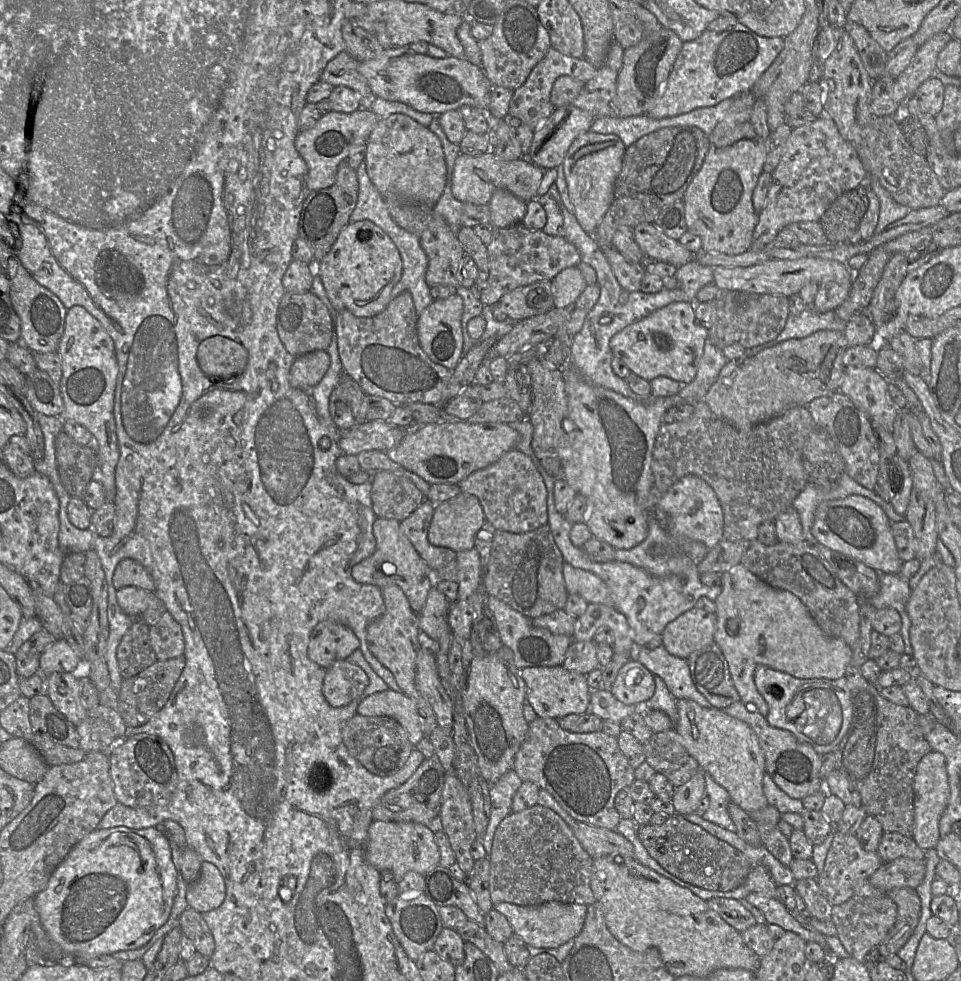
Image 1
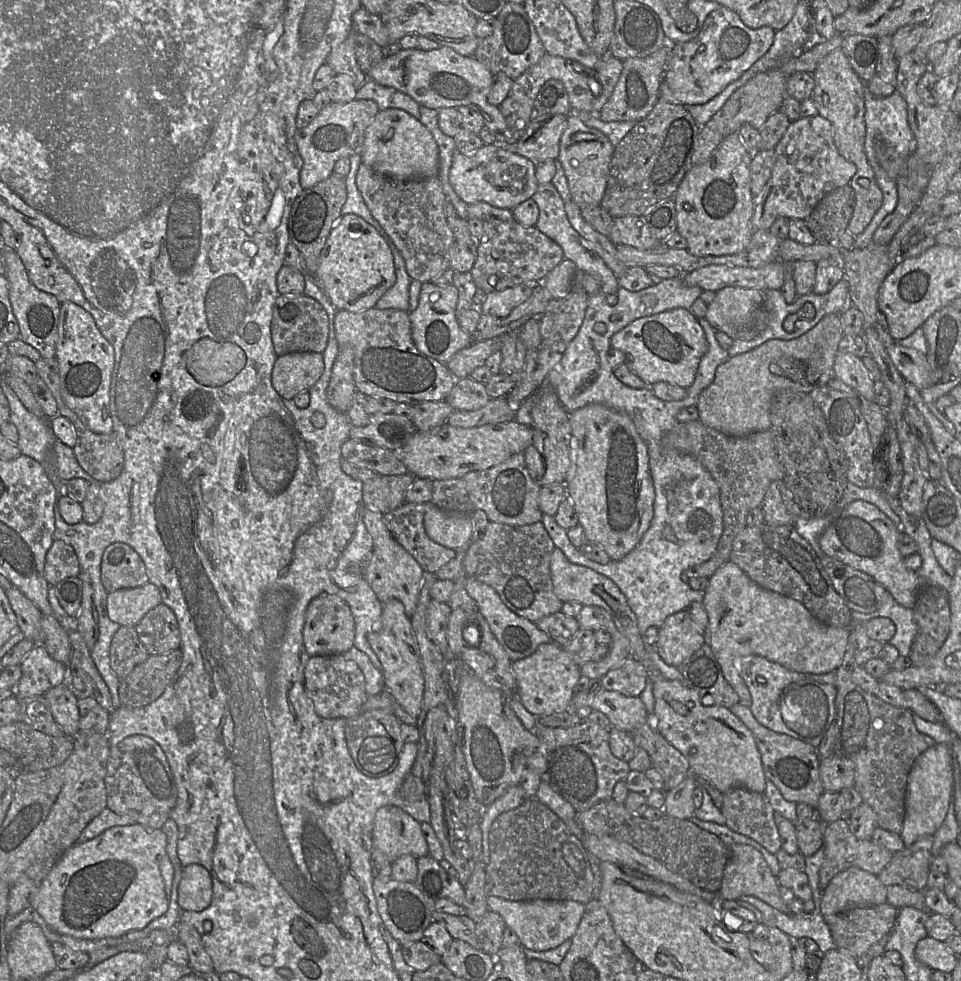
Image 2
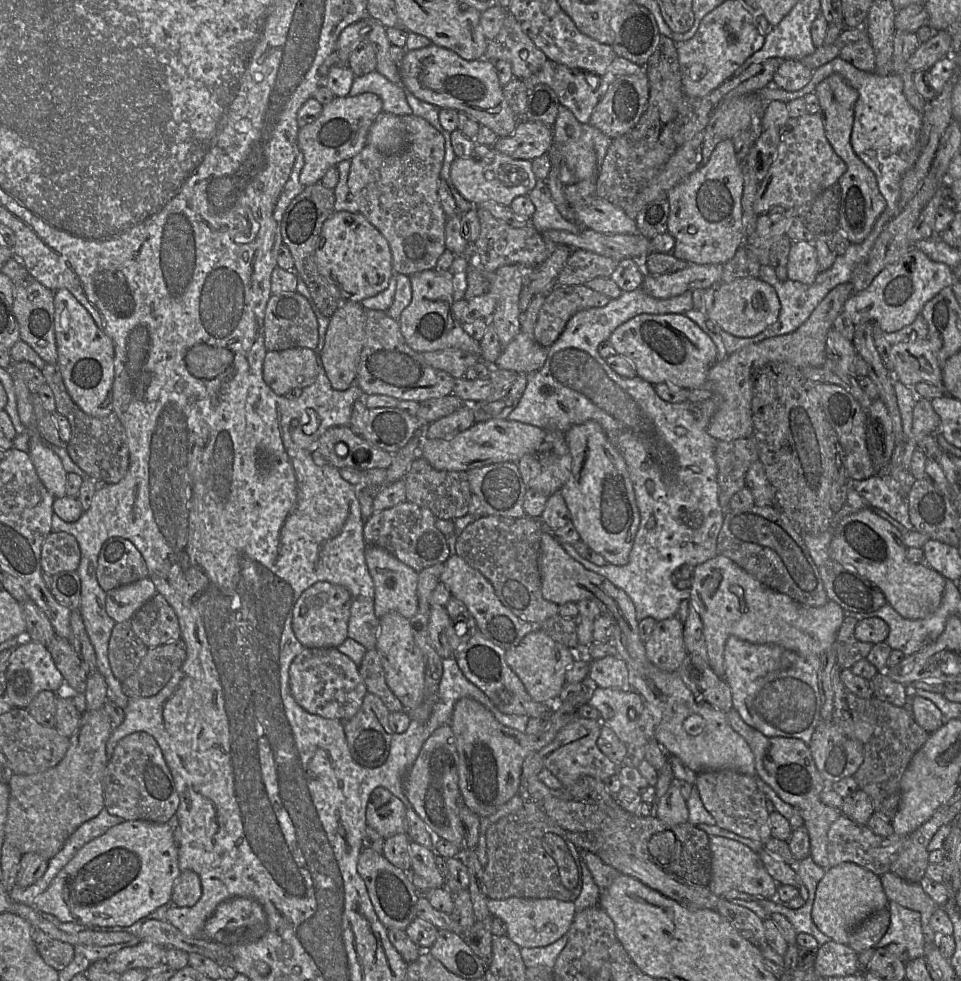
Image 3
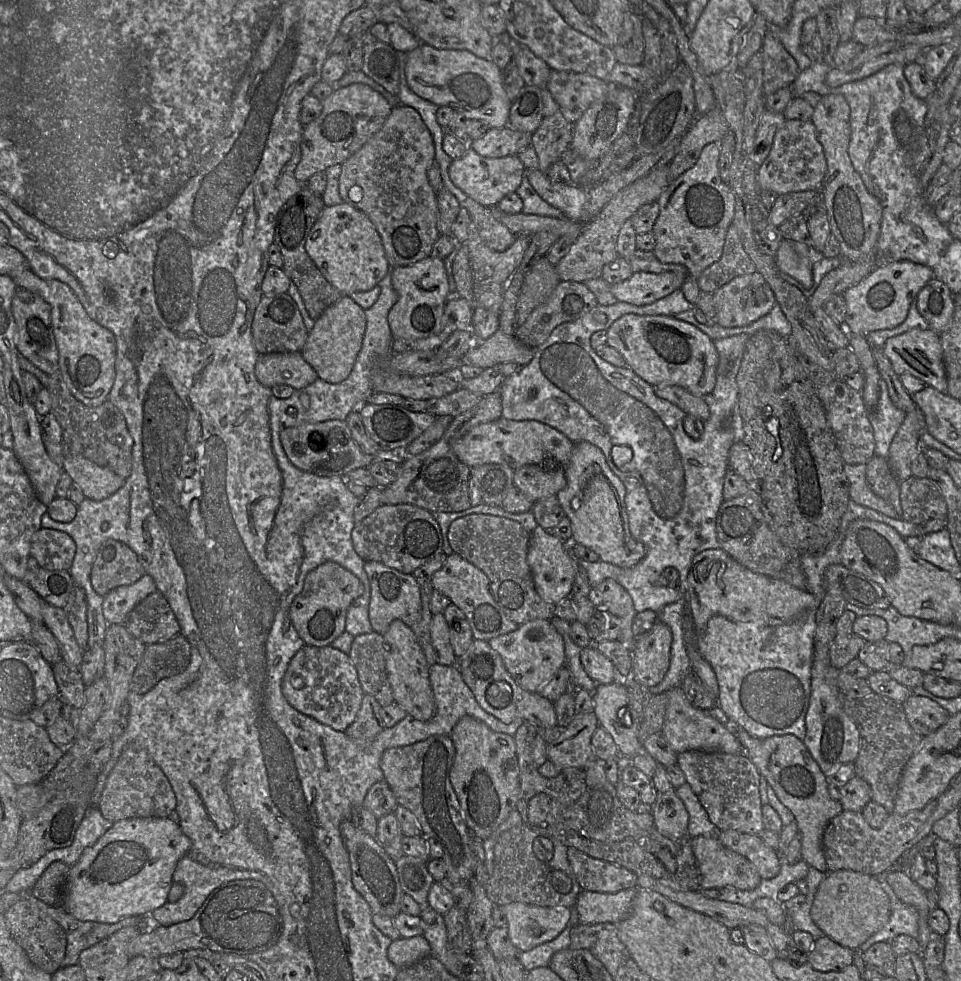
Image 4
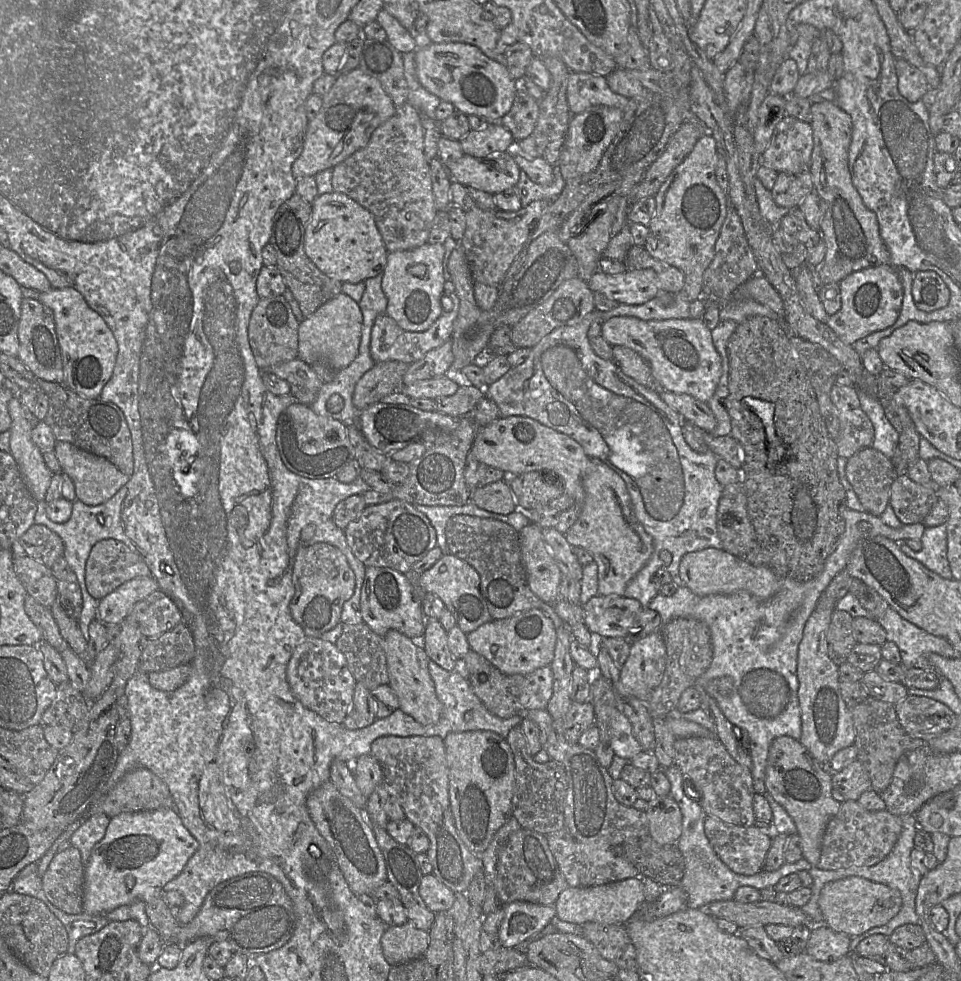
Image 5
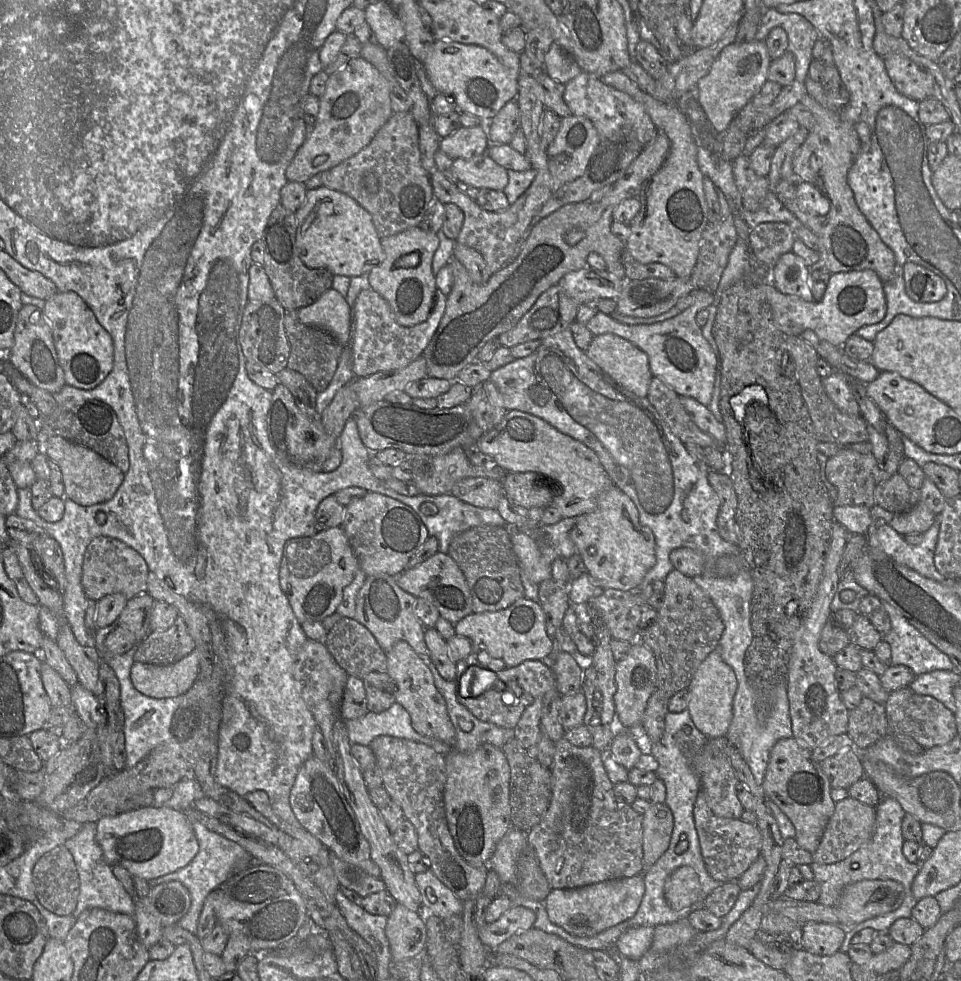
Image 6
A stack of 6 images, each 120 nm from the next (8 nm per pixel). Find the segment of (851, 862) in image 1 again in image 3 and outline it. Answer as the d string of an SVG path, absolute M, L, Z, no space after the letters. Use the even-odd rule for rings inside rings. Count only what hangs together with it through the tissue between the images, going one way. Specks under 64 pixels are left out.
M841 814L832 823L827 834L827 853L830 868L842 863L852 862L880 877L890 871L892 864L902 851L906 839L907 836L900 836L895 833L888 837L877 835L867 825L859 825L846 815Z

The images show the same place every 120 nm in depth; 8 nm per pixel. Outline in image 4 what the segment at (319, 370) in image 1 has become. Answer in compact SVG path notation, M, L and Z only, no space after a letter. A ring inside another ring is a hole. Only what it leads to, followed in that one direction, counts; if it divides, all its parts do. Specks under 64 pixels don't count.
M301 351L259 354L255 374L258 381L266 387L286 384L295 390L309 386L318 378Z

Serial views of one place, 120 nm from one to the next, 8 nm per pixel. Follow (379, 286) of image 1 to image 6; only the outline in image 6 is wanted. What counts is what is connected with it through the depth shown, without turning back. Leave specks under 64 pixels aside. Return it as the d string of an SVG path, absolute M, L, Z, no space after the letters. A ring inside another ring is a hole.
M325 186L309 189L305 201L295 215L298 256L307 267L324 268L333 275L354 277L368 274L384 260L381 238L376 231L371 214L350 196Z

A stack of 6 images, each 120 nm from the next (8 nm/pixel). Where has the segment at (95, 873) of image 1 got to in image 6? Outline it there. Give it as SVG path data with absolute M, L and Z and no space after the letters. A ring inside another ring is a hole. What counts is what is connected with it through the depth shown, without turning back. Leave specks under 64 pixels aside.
M165 805L141 807L102 818L97 822L97 841L109 866L122 866L146 881L187 866L200 849L192 821L183 811Z

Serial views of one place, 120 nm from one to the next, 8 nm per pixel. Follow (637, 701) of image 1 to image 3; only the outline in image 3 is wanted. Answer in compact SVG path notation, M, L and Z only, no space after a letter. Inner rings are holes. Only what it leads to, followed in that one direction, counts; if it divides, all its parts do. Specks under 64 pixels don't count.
M619 656L591 659L588 677L601 688L633 690L629 682L627 664Z

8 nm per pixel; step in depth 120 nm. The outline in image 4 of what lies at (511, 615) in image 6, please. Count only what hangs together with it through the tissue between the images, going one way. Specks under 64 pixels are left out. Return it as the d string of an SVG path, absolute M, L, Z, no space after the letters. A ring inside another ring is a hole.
M536 619L526 622L510 633L490 639L488 643L499 653L516 683L532 693L539 693L539 689L566 665L563 637L550 620Z

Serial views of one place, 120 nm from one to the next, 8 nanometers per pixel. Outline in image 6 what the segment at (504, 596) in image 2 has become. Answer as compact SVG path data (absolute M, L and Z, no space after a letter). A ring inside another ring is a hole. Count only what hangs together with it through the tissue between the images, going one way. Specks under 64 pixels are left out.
M483 525L463 531L452 539L447 554L464 573L472 597L473 612L503 610L525 597L521 568L506 526Z

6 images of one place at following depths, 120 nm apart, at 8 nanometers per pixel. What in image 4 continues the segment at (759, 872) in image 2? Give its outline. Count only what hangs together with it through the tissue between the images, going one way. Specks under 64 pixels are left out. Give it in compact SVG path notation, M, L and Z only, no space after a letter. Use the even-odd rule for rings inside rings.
M698 836L691 845L700 874L700 889L709 890L733 886L740 890L756 889L762 878L755 866L744 856L725 847L716 837Z

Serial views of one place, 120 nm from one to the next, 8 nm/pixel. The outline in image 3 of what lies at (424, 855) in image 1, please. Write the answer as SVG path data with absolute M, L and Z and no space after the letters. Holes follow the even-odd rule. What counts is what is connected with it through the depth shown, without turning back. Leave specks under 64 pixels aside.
M383 787L371 793L367 809L367 825L375 829L382 838L387 839L399 833L406 833L407 808L403 802Z

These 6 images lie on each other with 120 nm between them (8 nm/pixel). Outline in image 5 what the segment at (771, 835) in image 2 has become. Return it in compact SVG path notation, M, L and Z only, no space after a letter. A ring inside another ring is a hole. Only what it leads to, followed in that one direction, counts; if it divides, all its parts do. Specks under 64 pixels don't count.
M717 737L677 738L674 742L675 764L681 770L687 784L687 794L697 798L704 812L727 824L753 826L752 771L736 762Z

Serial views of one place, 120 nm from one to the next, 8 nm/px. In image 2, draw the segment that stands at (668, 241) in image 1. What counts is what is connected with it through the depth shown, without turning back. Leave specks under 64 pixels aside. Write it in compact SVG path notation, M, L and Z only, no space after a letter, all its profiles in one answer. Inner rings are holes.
M638 216L614 218L608 238L615 245L627 245L641 250L650 250L663 244L652 235L644 219Z

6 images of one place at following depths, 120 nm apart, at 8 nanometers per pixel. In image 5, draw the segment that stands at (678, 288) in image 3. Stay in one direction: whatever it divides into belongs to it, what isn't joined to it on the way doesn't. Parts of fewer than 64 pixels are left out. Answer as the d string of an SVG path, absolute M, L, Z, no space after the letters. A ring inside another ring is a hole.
M652 269L626 270L614 275L598 270L587 284L592 292L601 293L618 304L644 304L661 291L657 274Z

